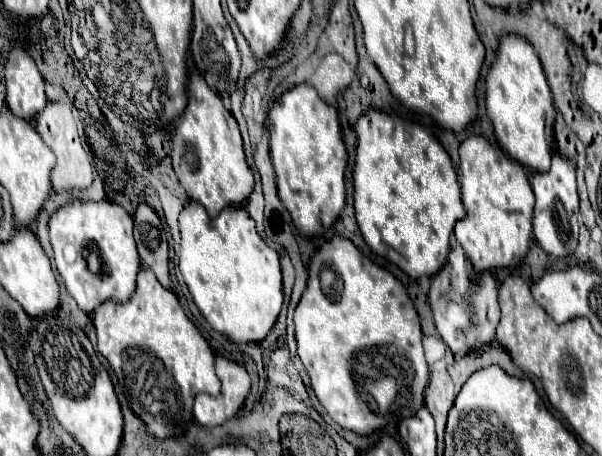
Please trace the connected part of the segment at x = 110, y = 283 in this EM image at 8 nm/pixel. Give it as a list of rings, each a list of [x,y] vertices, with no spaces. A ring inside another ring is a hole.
[[[73,200],[69,206],[57,210],[51,220],[49,220],[49,236],[51,236],[51,244],[53,244],[53,252],[55,252],[55,264],[59,274],[63,276],[65,288],[67,292],[75,298],[77,306],[91,314],[99,304],[113,300],[113,302],[127,302],[133,296],[135,290],[135,278],[141,270],[141,260],[137,254],[137,246],[133,240],[133,218],[115,202],[103,200],[103,202],[79,202]],[[89,244],[95,244],[99,250],[99,258],[103,260],[103,264],[107,264],[107,272],[103,274],[95,274],[87,268],[87,260],[85,260],[85,250],[89,248]]]

